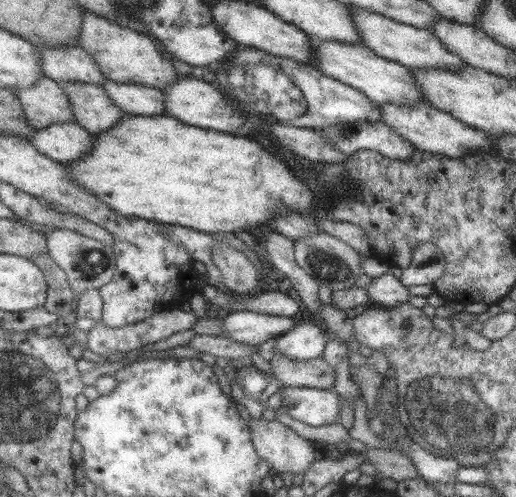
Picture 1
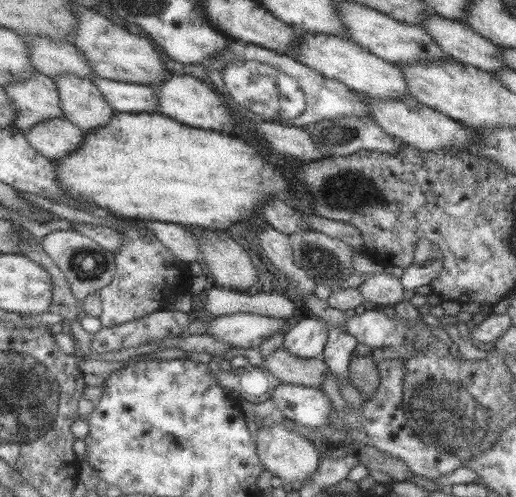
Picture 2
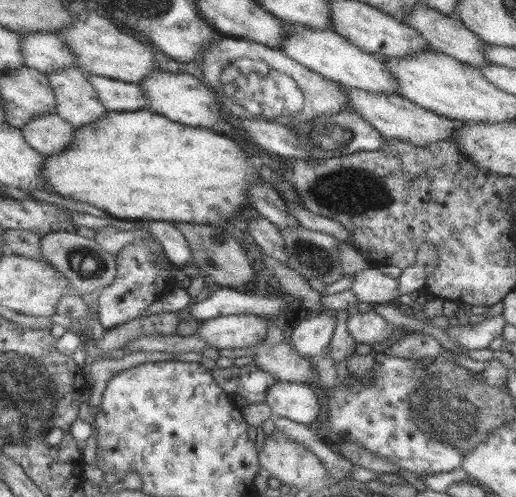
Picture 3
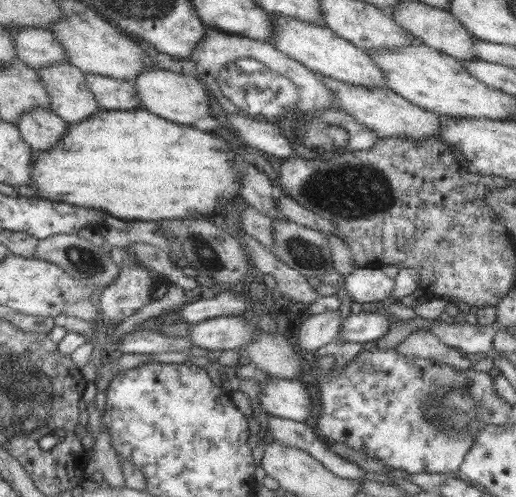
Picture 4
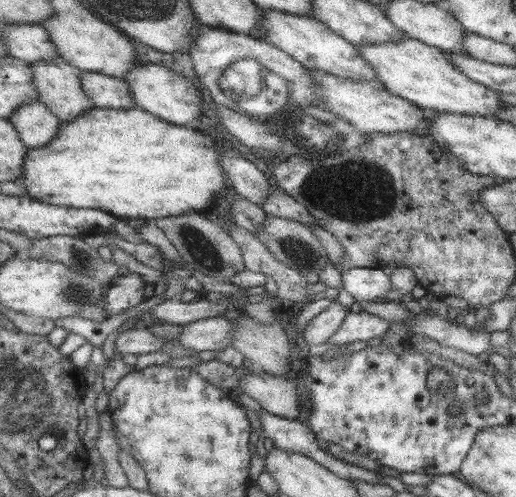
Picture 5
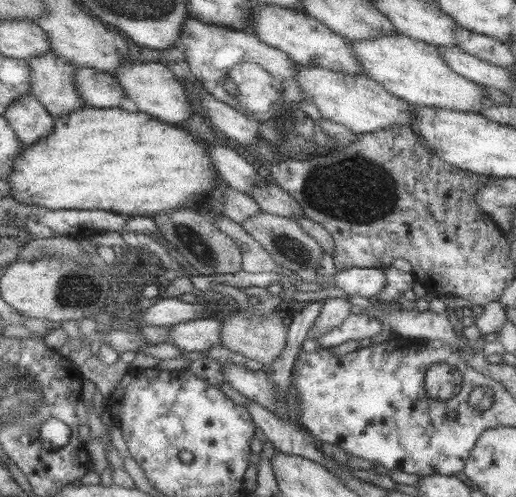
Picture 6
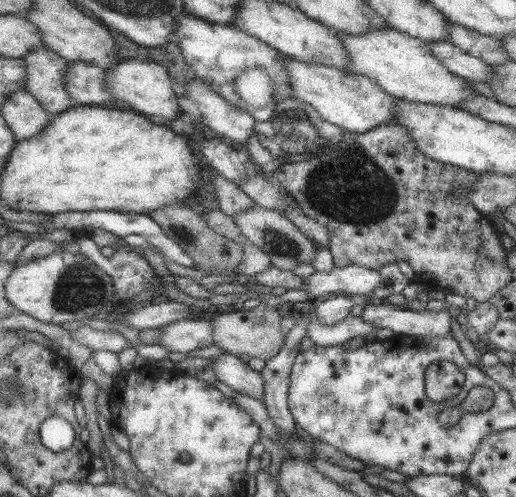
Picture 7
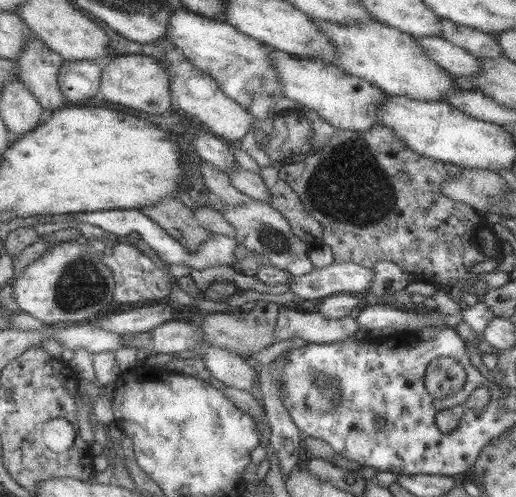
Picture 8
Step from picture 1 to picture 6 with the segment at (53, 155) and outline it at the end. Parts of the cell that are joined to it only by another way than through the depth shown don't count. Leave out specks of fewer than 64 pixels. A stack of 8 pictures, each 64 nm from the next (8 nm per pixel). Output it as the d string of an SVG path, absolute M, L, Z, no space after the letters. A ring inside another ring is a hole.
M33 94L17 96L17 100L13 100L5 110L3 118L13 128L21 146L43 140L51 132L55 122L55 118L45 110L45 106Z

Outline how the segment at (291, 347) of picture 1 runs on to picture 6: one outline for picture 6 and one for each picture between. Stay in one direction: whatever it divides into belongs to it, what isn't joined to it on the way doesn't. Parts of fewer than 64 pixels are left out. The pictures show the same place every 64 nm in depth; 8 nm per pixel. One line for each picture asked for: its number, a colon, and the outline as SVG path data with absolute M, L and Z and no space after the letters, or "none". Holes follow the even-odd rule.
2: M313 316L303 318L285 334L283 348L287 348L291 354L295 354L303 360L305 358L321 358L329 330L331 328L325 320L319 320Z
3: M311 316L301 320L293 334L291 344L303 358L321 358L321 350L331 344L331 336L335 330L335 316Z
4: M323 312L317 316L309 316L297 334L299 346L305 350L317 350L329 342L335 342L339 328L341 328L341 312Z
5: M331 300L329 306L325 306L323 312L319 312L303 330L303 340L307 344L325 344L345 322L347 308L339 304L339 300Z
6: M327 298L321 304L321 310L317 314L317 318L311 324L311 330L307 334L307 338L315 338L317 332L329 332L337 326L341 326L345 322L345 318L351 314L351 304L349 300L343 298Z

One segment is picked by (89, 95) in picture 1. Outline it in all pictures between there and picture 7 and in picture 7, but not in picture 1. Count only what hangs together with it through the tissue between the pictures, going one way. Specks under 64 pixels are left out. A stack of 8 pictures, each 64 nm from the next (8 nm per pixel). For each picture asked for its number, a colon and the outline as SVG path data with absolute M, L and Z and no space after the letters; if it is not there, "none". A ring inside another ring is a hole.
2: M69 72L53 78L53 82L57 86L63 120L69 120L83 132L109 124L115 110L105 102L99 88L91 80Z
3: M57 68L45 72L55 94L55 114L59 114L73 128L99 120L107 108L97 100L97 90L89 84L81 68Z
4: M67 60L35 70L49 96L49 110L67 124L81 122L85 120L85 116L99 112L93 92L89 92L85 84L85 72L81 72Z
5: M47 58L47 60L37 60L31 62L31 78L35 84L35 92L37 92L37 102L45 104L49 108L49 112L53 116L57 116L59 120L73 120L79 114L95 108L95 104L89 100L87 94L83 94L81 90L81 70L75 68L73 64L69 64L63 58Z
6: M45 52L41 56L29 58L27 62L31 76L29 94L33 94L53 118L83 106L83 100L79 98L73 84L77 68L69 60L53 52Z
7: M47 46L31 48L25 60L25 90L47 110L51 116L71 108L69 92L63 88L63 76L69 60L61 58Z

